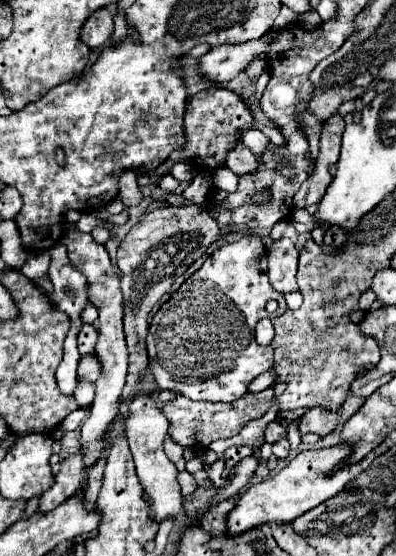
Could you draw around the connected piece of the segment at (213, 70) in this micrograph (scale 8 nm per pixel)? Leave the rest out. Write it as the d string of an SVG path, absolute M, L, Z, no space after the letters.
M266 35L238 45L212 47L210 53L200 59L200 69L212 83L226 83L242 73L254 59L266 59L270 41L270 35Z

